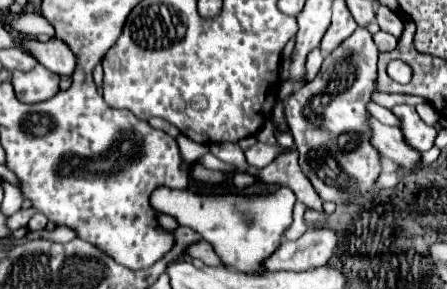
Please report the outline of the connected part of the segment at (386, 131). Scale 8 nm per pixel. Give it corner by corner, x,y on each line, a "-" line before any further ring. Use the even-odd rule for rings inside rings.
372,116
368,118
368,126
370,126
370,144
378,150
382,158
392,160
406,170
416,166
420,154
414,152
412,148
406,148
402,132
398,132
396,126
386,126

